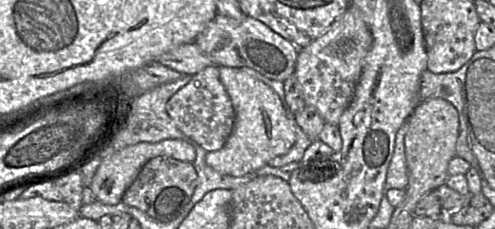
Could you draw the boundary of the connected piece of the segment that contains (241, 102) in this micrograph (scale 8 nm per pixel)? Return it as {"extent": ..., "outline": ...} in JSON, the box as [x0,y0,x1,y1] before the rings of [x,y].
{"extent":[205,66,296,177],"outline":[[[222,66],[219,72],[220,80],[233,103],[235,123],[225,145],[217,151],[208,152],[205,161],[223,175],[240,177],[286,154],[294,145],[296,137],[289,126],[280,98],[271,87],[240,68]]]}

